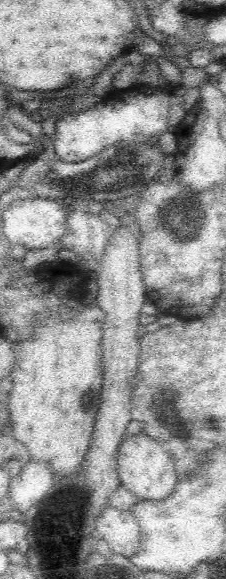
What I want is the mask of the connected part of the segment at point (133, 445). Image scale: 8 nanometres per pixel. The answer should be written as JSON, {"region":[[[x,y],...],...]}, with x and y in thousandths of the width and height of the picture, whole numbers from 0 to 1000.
{"region":[[[633,746],[558,751],[558,760],[527,770],[513,794],[531,838],[584,850],[615,865],[726,864],[721,860],[739,860],[765,850],[796,829],[774,798],[726,770]]]}

